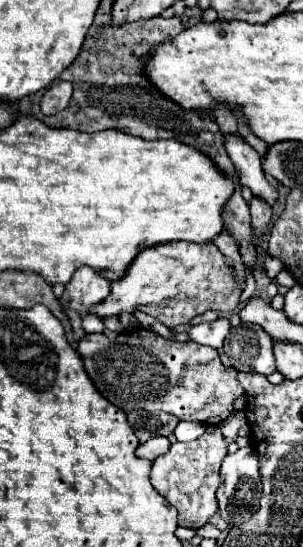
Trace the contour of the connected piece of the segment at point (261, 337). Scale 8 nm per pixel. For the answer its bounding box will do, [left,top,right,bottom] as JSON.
[224,324,276,372]

